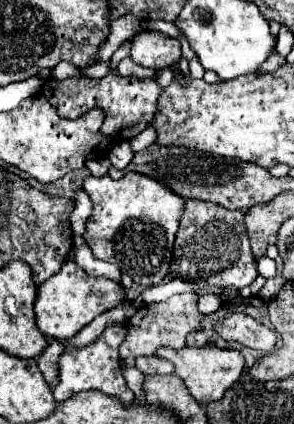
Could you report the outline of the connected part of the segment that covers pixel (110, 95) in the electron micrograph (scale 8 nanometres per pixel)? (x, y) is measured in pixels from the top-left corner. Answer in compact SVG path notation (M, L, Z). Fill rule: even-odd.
M108 73L104 79L88 79L88 77L72 77L66 81L48 79L42 87L42 93L52 103L52 107L58 111L58 115L64 119L78 119L86 111L100 107L106 113L102 133L130 139L152 125L162 87L158 87L154 79L122 77L118 73Z

